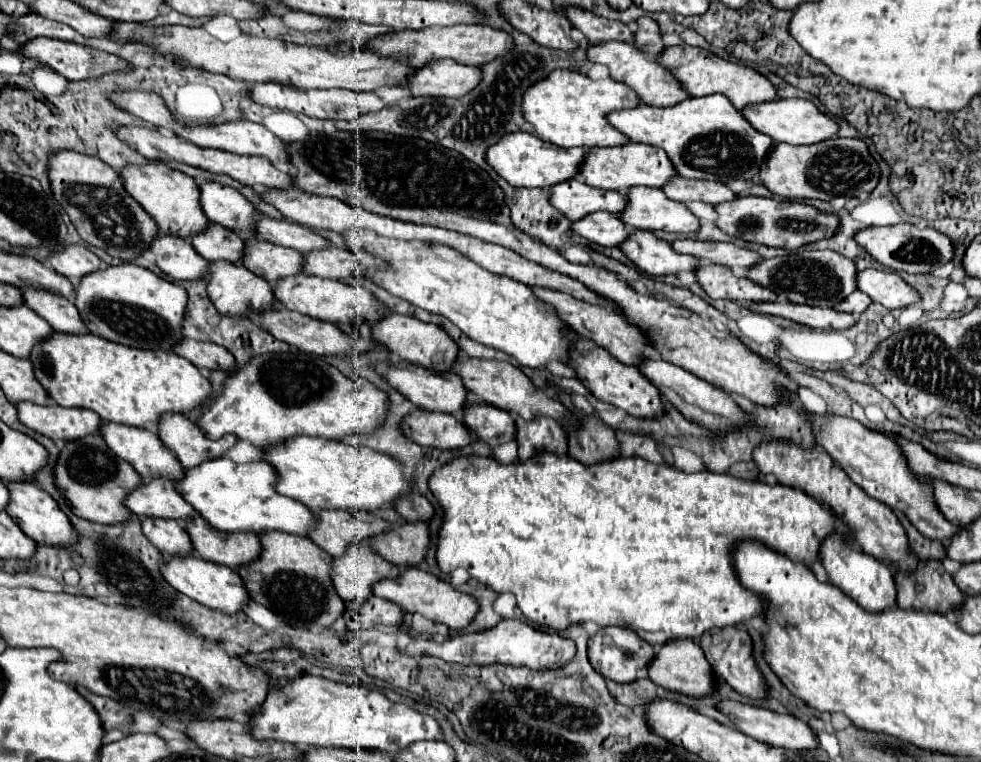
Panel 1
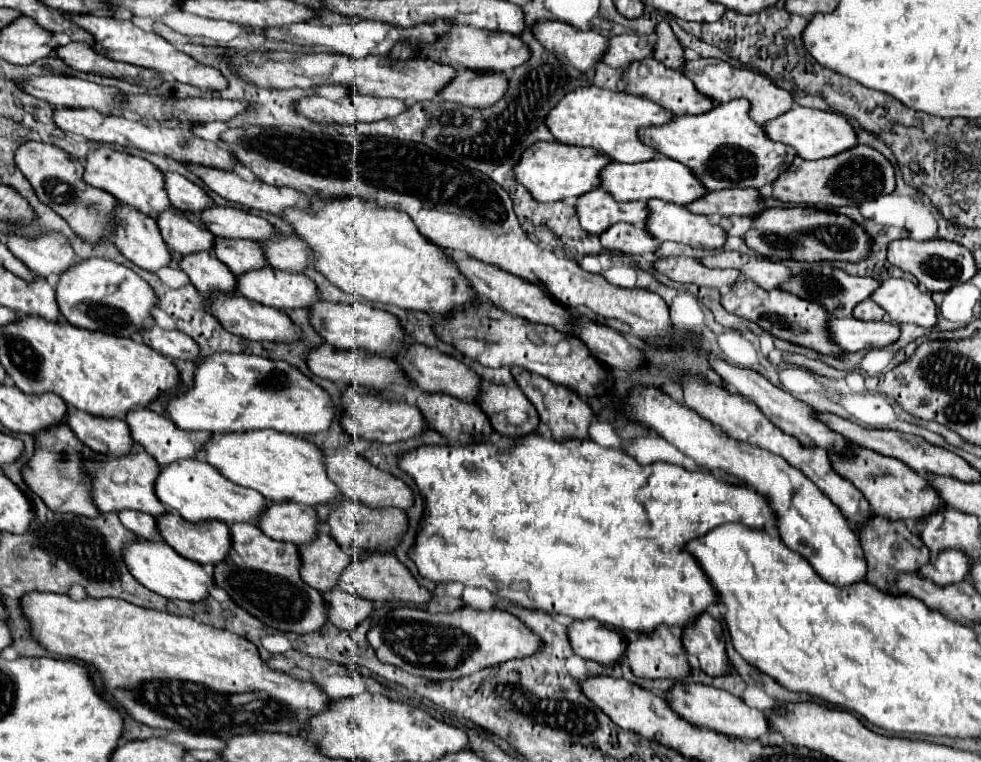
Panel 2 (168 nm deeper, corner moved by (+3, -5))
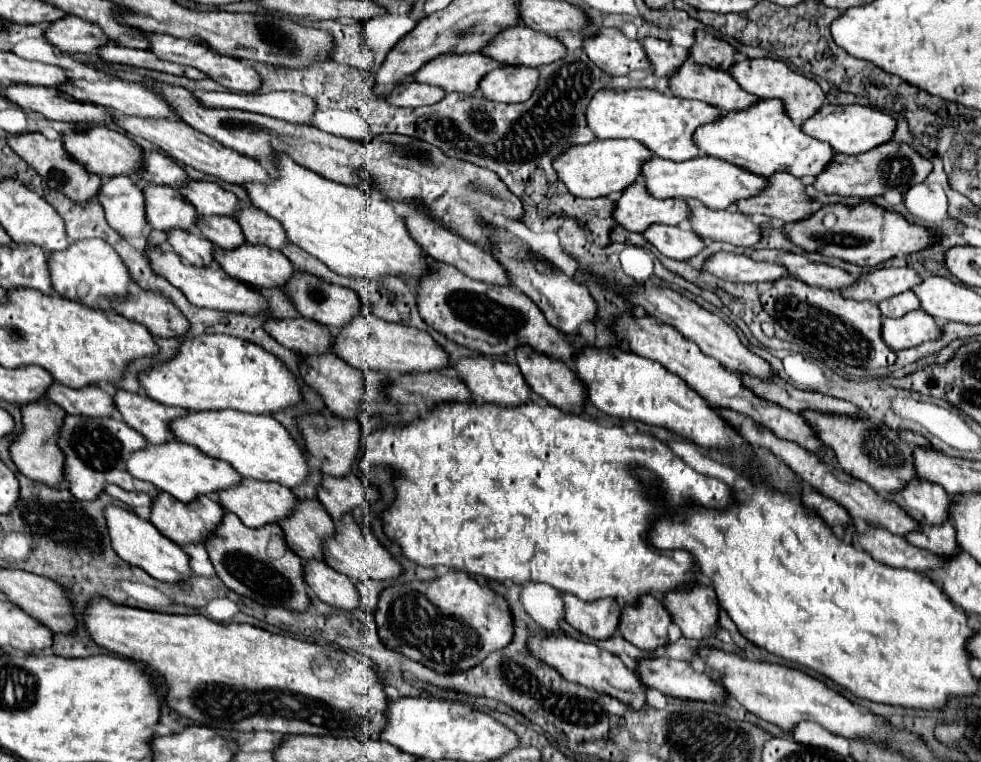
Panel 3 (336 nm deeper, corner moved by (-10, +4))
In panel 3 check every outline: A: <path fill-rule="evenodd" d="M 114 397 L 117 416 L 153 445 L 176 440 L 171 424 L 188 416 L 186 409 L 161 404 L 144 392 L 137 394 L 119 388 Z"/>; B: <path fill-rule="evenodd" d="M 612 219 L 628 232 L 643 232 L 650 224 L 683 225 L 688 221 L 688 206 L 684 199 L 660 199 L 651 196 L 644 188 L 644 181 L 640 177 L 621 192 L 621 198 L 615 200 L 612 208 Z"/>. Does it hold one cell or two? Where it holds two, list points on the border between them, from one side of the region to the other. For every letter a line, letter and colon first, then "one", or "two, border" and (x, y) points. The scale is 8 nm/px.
A: one
B: one

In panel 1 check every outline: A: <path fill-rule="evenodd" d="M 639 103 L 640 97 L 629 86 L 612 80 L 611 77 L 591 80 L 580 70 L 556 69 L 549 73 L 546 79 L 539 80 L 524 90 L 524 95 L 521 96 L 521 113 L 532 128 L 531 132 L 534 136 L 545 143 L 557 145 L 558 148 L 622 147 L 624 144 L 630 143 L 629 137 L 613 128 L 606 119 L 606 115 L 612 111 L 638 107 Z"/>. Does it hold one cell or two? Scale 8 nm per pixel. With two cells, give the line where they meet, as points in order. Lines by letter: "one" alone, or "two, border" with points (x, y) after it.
A: one

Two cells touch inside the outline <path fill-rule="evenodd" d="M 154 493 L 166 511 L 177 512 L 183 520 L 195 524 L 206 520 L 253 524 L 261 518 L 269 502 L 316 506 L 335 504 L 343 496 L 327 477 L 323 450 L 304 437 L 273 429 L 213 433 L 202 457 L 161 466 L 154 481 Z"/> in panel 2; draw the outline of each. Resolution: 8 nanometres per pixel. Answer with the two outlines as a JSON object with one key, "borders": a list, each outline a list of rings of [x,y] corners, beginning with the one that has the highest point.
{"borders":[[[[273,429],[255,432],[213,433],[205,444],[202,459],[233,484],[261,493],[269,502],[294,502],[301,505],[335,504],[343,496],[330,481],[324,465],[324,451],[301,436]]],[[[202,457],[181,459],[161,466],[154,481],[154,493],[166,511],[177,512],[183,520],[195,524],[206,520],[218,520],[226,524],[253,524],[269,506],[269,501],[261,493],[233,484]]]]}

